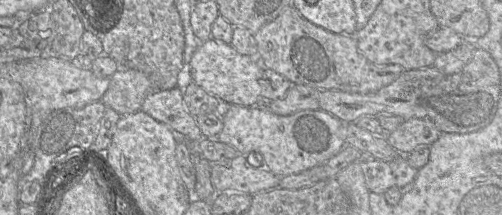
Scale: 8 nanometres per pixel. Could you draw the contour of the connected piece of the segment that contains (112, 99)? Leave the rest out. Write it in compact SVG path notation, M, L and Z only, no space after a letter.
M120 68L110 77L108 89L100 101L120 115L127 115L141 110L144 99L153 92L154 86L146 74L137 69Z

